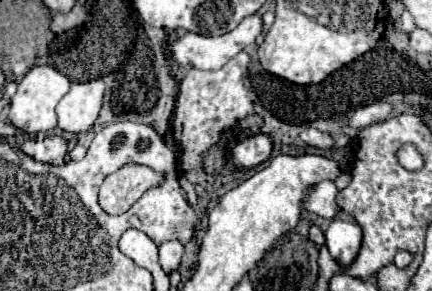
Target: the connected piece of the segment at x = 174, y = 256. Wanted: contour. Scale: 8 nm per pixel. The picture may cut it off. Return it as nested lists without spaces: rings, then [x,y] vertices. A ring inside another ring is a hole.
[[[168,241],[160,247],[160,265],[166,271],[166,275],[170,275],[178,269],[182,253],[184,253],[184,247],[178,241]]]

